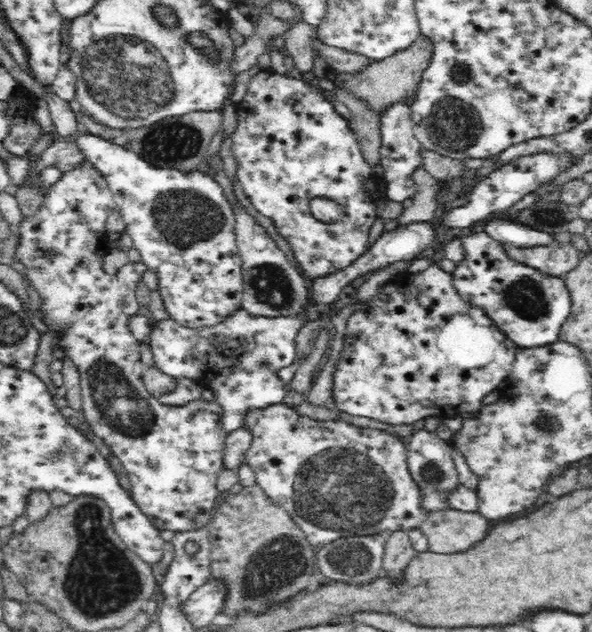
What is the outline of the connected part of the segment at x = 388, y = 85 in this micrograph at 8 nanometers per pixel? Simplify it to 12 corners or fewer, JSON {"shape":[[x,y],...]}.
{"shape":[[421,34],[359,75],[338,74],[381,113],[415,97],[433,61]]}

